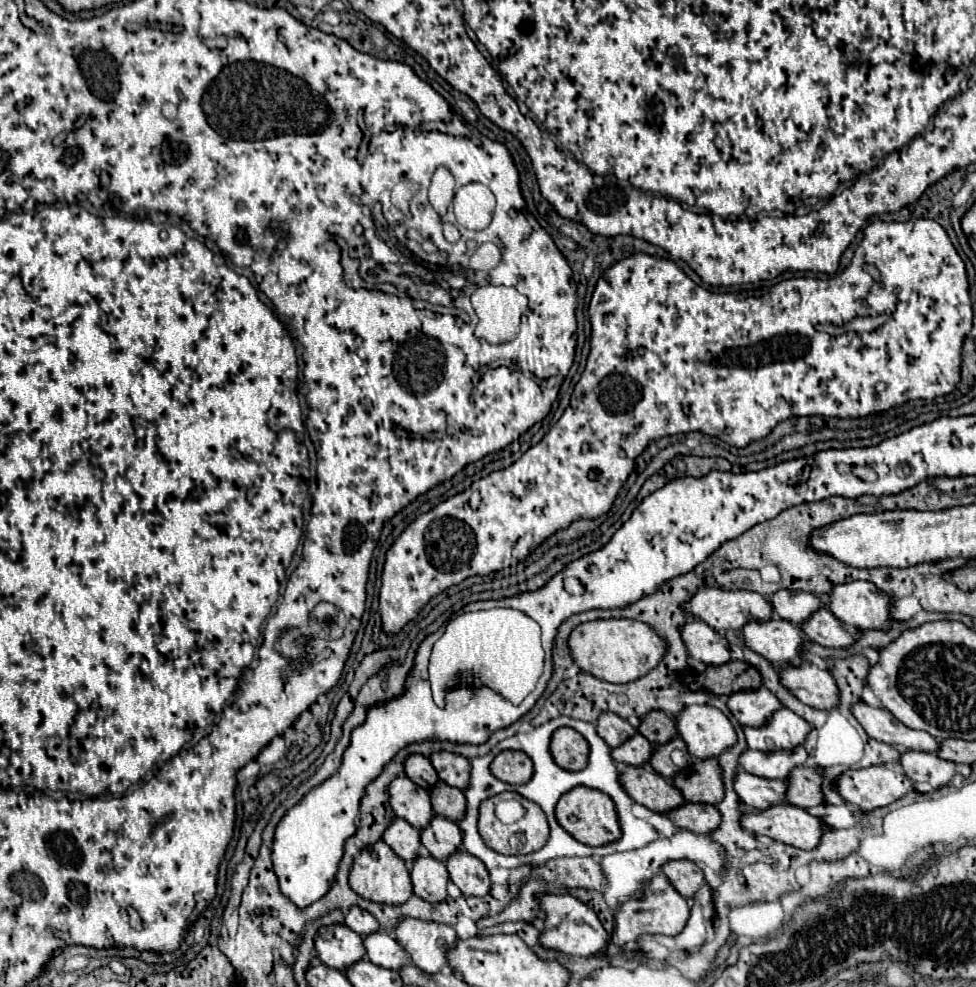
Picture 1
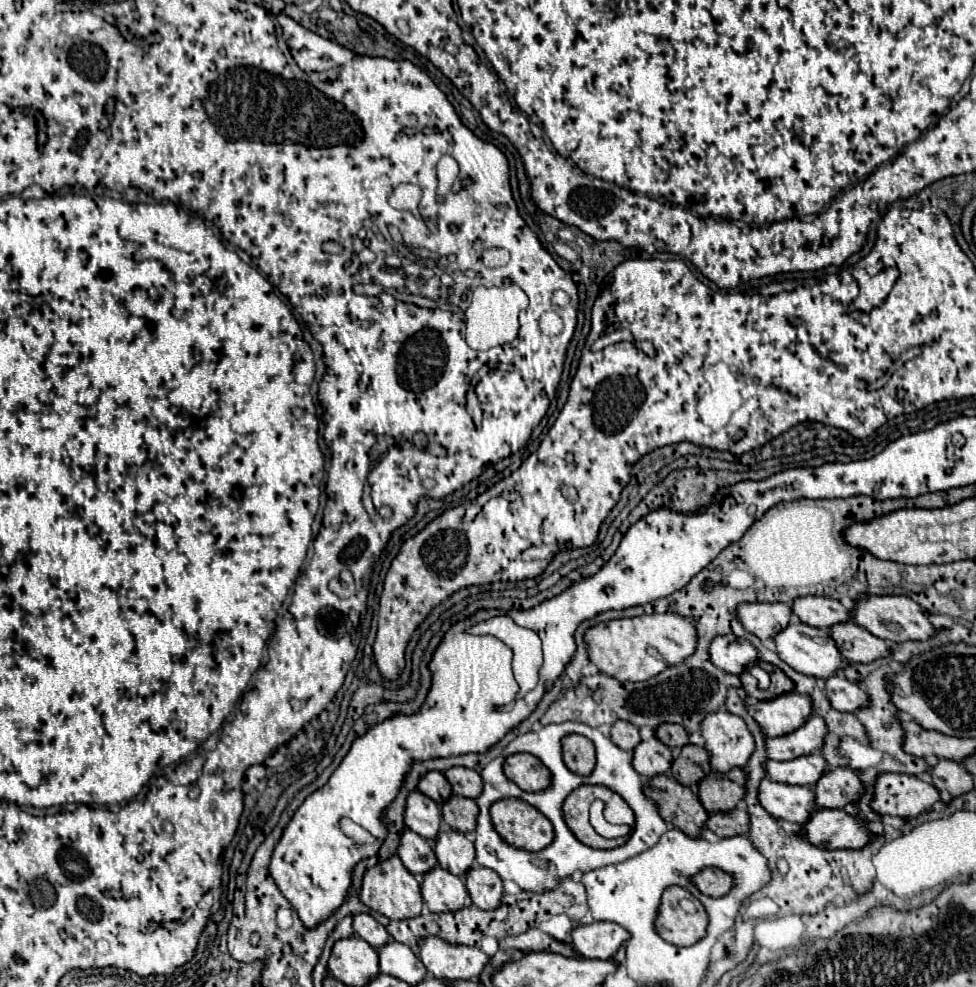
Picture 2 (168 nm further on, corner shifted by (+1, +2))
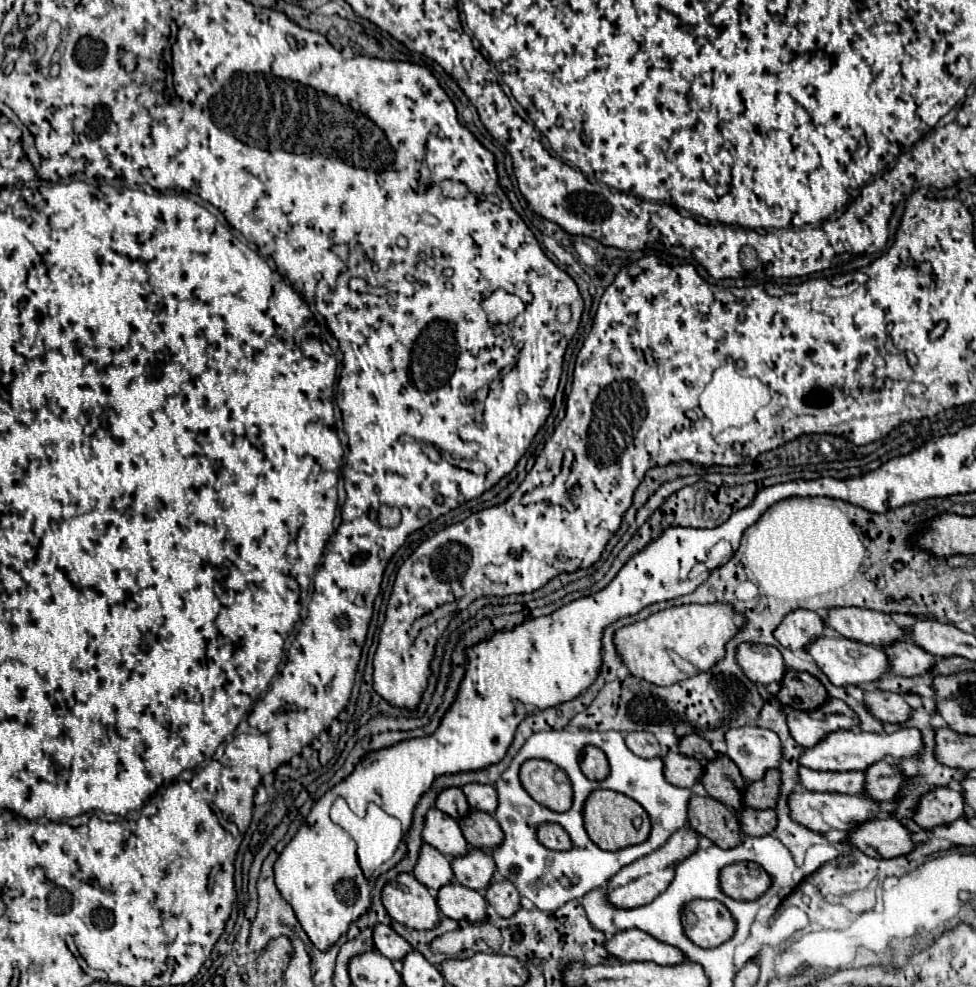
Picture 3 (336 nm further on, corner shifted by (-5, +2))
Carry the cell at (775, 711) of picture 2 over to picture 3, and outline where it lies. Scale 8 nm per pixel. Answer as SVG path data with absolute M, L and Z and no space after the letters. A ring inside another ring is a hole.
M828 699L822 707L814 711L800 711L792 707L782 707L786 713L786 723L794 741L802 747L816 745L822 737L838 729L856 729L856 713L838 699Z

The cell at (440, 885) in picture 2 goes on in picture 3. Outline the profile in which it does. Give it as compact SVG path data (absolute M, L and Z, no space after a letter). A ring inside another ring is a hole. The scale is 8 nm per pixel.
M448 883L438 889L436 893L438 909L450 917L450 919L468 919L468 921L480 921L486 919L486 899L460 883Z

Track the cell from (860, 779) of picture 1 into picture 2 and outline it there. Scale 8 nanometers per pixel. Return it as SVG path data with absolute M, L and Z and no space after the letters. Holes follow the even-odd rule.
M884 773L878 777L876 795L872 799L872 809L880 815L896 817L918 817L940 801L940 793L934 785L902 773Z

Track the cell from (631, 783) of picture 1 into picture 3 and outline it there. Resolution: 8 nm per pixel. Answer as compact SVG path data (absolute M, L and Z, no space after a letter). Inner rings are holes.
M696 795L688 801L688 825L722 849L730 849L740 843L740 825L734 811L708 795Z

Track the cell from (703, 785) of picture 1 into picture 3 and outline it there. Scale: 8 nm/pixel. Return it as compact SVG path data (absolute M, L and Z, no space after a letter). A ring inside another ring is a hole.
M766 771L766 775L754 783L746 785L742 803L752 809L774 809L780 787L780 771Z

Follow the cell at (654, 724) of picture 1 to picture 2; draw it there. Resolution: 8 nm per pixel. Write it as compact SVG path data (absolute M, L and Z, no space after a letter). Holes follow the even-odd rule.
M672 723L660 725L658 731L656 731L656 737L658 737L664 745L668 745L670 749L680 749L680 747L684 747L684 745L690 743L686 729L680 727L680 725L672 725Z

